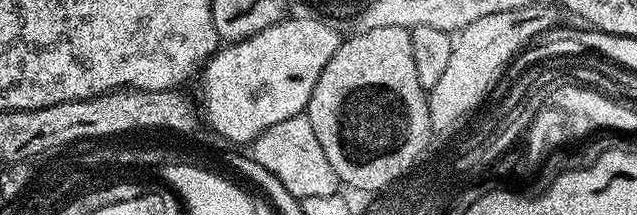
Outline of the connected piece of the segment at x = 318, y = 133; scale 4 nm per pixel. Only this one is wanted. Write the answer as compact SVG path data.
M371 28L354 33L354 38L346 37L341 43L341 47L327 60L327 68L319 76L315 88L311 92L311 100L307 107L307 117L311 120L311 128L315 128L315 137L319 139L323 153L327 155L327 160L331 160L331 168L335 168L338 183L350 186L354 192L360 192L364 187L381 186L382 183L389 181L397 175L405 166L412 162L417 151L425 144L426 137L426 114L424 102L421 100L419 84L419 72L415 72L415 56L411 54L411 33L403 28Z

